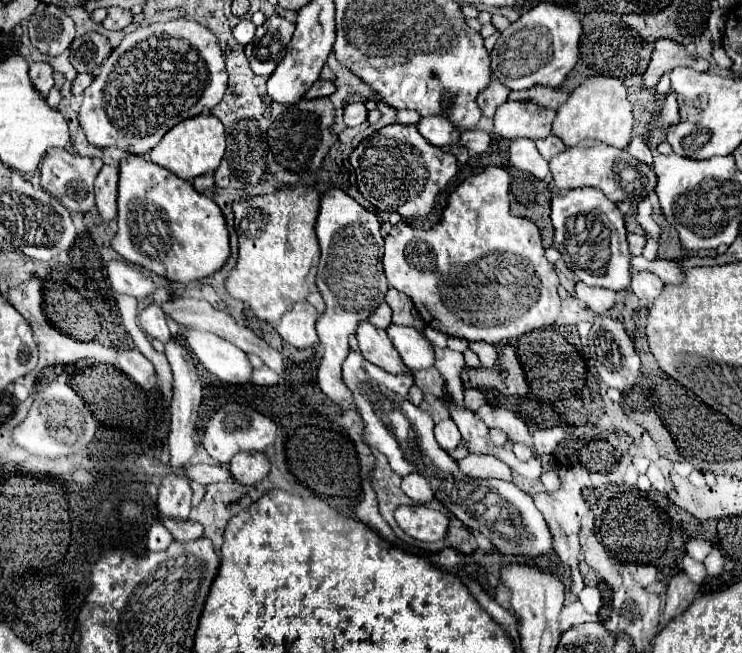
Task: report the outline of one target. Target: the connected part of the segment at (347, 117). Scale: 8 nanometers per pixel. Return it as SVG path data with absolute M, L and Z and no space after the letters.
M350 104L344 108L344 124L346 126L358 126L366 120L368 110L364 108L364 104Z

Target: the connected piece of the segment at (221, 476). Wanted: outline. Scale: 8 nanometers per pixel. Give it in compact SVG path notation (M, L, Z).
M192 466L186 470L186 476L194 482L200 484L212 484L212 482L228 482L234 480L234 476L230 476L230 468L228 466Z

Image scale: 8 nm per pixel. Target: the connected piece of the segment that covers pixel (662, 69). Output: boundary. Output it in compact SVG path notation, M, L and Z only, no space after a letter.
M656 40L652 60L642 76L642 82L646 88L654 88L662 74L672 72L676 66L690 66L696 68L696 58L692 58L682 44L676 44L672 40Z

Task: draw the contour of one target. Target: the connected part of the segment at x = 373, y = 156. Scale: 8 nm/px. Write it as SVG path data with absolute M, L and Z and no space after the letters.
M388 124L376 132L372 132L368 138L364 138L354 148L354 152L350 154L350 164L356 172L360 194L368 202L372 202L378 210L398 212L402 216L426 216L432 210L438 192L458 172L456 158L450 152L428 144L414 126L404 126L404 124Z

